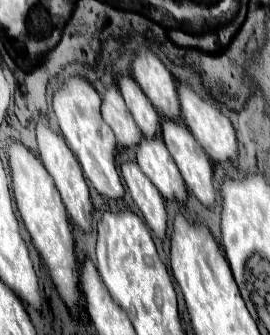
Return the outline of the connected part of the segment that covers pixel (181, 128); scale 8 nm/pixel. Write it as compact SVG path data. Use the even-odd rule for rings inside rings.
M163 117L161 137L175 159L187 189L205 205L213 207L215 187L213 187L213 165L205 151L199 147L197 139L191 135L183 121L173 121Z

